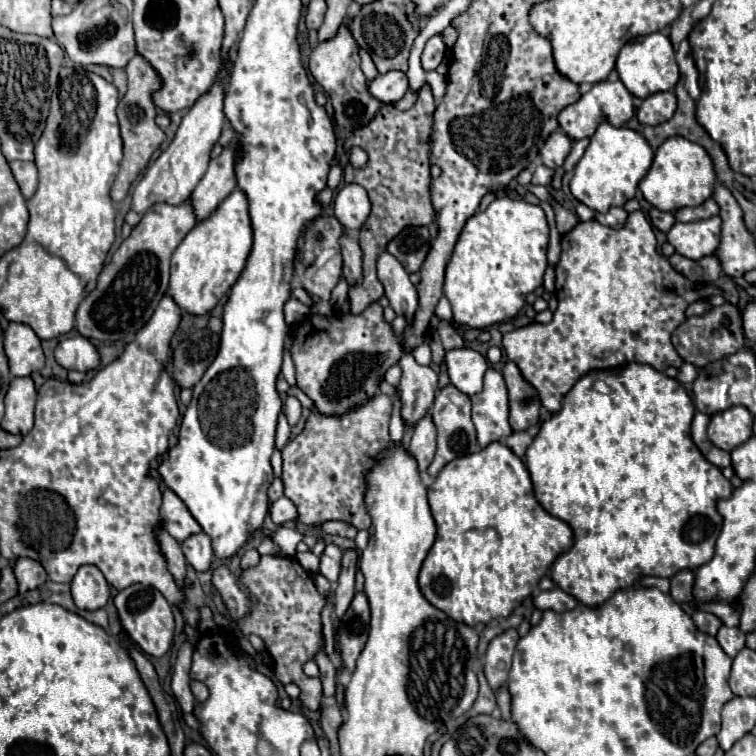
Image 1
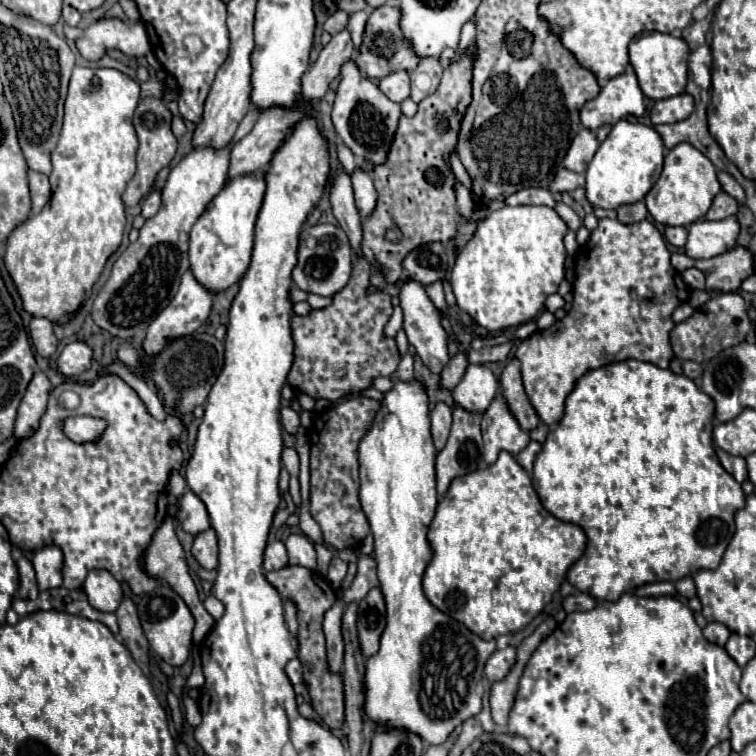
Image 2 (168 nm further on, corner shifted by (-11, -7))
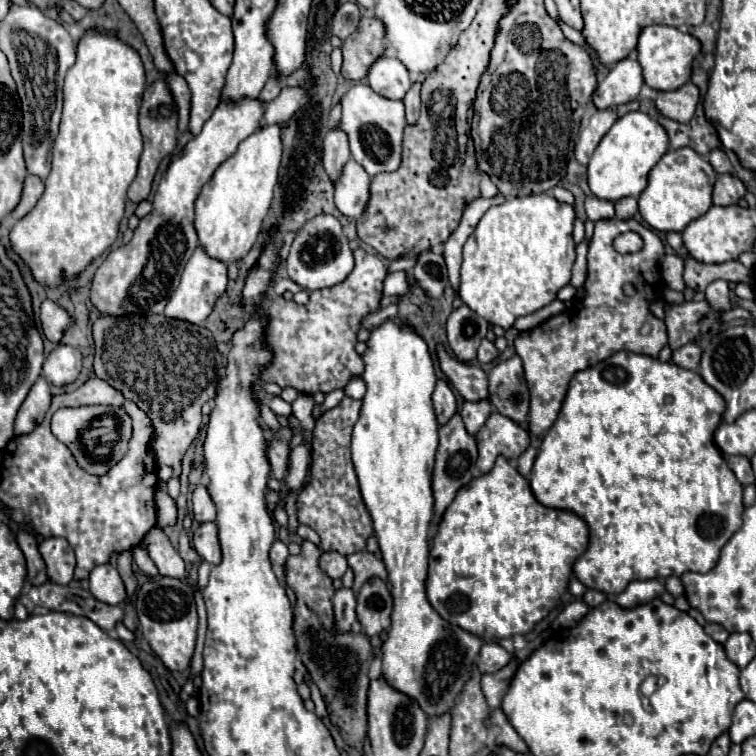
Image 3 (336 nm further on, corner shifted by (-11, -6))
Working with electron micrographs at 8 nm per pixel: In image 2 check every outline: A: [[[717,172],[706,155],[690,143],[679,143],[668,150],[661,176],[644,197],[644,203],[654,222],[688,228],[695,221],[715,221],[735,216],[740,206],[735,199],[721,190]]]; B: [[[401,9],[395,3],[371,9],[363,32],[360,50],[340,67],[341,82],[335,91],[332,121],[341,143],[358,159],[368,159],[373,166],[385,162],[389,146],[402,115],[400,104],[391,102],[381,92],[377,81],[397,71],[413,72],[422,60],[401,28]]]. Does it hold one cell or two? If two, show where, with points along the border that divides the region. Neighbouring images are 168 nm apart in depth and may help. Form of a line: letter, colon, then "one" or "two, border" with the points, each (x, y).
A: two, border (721, 190), (714, 197), (713, 202), (702, 219)
B: two, border (354, 58), (353, 60), (358, 68), (376, 81)

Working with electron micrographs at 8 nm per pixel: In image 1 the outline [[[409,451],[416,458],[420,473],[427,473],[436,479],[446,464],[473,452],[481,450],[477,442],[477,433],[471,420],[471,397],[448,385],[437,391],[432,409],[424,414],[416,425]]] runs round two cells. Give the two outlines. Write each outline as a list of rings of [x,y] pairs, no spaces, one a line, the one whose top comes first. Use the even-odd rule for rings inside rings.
[[[448,385],[437,391],[432,409],[429,410],[437,428],[437,448],[432,463],[428,465],[426,473],[436,479],[438,473],[446,464],[473,452],[481,450],[477,442],[477,433],[471,420],[471,397],[460,392],[454,386]]]
[[[429,413],[424,414],[413,428],[414,436],[410,441],[409,451],[416,458],[419,472],[426,473],[437,448],[437,428]]]

